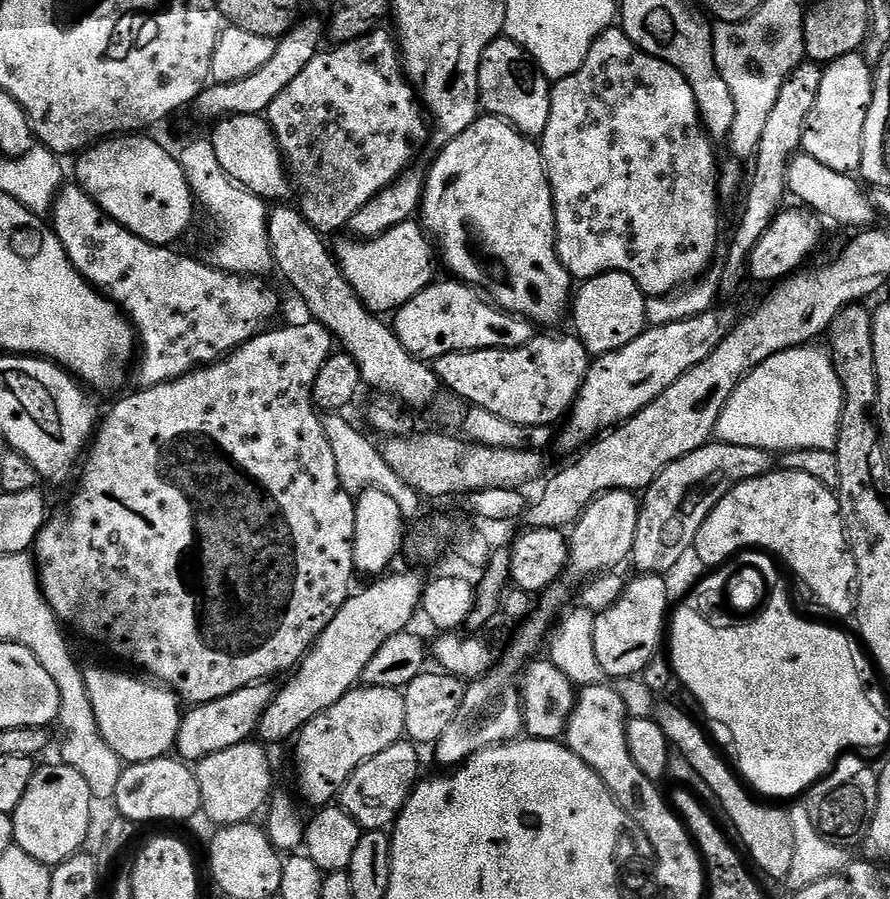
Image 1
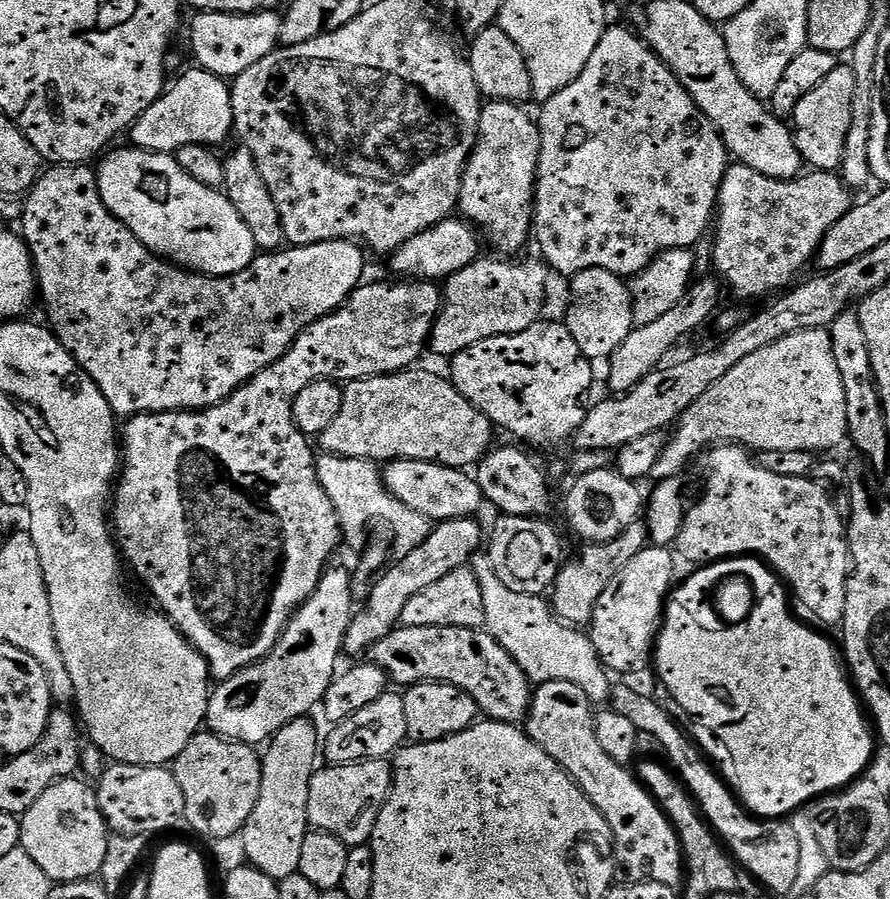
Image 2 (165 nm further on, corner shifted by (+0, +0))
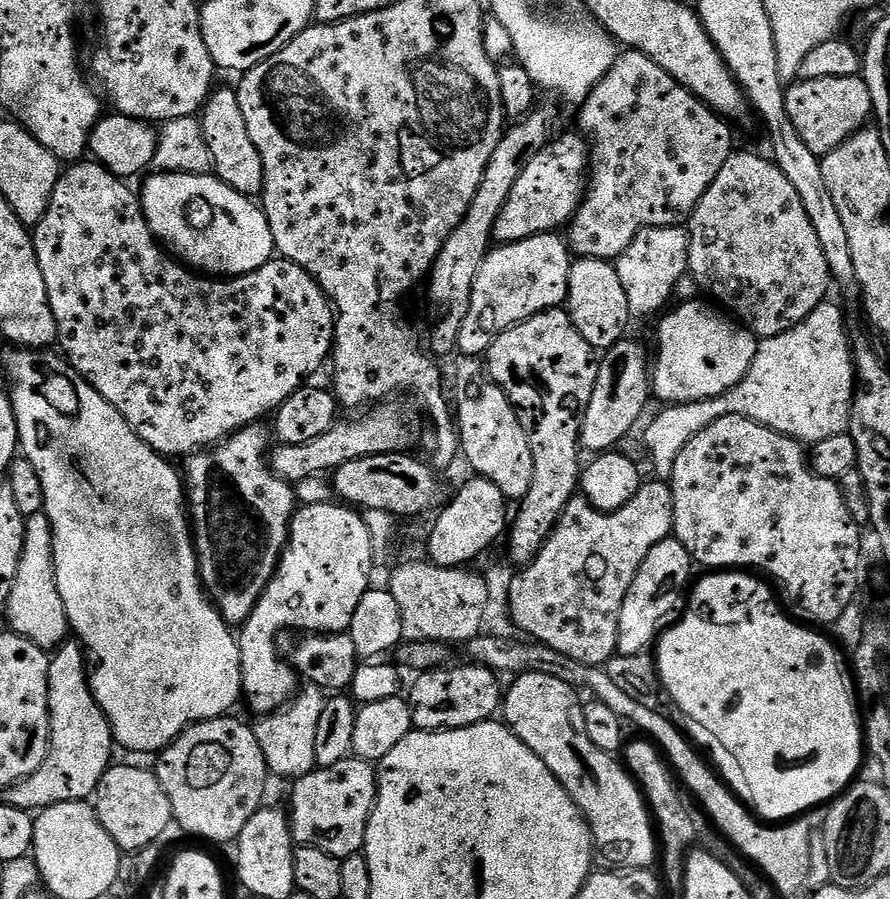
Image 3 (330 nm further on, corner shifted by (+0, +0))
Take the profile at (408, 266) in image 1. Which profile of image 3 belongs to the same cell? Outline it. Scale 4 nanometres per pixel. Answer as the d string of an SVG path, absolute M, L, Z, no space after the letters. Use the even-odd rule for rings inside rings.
M573 132L557 140L549 139L540 151L532 153L518 174L518 182L514 184L506 206L502 206L494 233L497 245L513 244L531 236L541 236L544 232L555 233L576 215L584 203L586 185L590 179L590 145L583 135Z

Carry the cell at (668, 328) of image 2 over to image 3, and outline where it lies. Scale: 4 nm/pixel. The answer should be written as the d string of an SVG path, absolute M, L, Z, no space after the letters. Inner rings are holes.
M625 338L603 353L598 370L598 382L594 382L594 394L590 394L590 406L580 427L580 446L585 453L603 454L613 451L620 439L633 435L636 423L643 421L644 407L650 400L650 356L636 340Z

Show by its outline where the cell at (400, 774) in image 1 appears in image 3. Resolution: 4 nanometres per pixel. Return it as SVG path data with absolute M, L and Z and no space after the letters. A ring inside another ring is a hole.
M349 758L338 766L317 767L292 785L291 832L297 845L309 844L331 856L357 855L364 847L368 819L376 804L377 769L367 760Z

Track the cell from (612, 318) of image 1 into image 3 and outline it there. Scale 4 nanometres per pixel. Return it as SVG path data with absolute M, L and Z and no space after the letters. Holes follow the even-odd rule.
M576 258L572 261L566 311L572 317L574 326L586 342L597 350L612 348L625 339L628 320L633 319L630 302L626 302L626 290L618 279L615 263L607 260L586 260Z

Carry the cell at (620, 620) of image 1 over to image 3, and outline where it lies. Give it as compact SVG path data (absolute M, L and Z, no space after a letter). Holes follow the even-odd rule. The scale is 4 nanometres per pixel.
M675 538L662 541L658 546L654 546L654 550L650 550L650 554L646 554L634 582L630 582L630 590L620 611L619 655L645 655L659 641L661 632L672 627L677 619L684 615L686 593L693 579L692 568L694 569L694 561L691 554L686 550L686 546L682 546L682 542Z

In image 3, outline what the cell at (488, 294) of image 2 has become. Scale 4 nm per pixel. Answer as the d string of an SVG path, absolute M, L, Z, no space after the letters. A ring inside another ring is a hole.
M544 232L541 236L531 236L513 244L493 247L482 262L482 266L478 266L478 274L474 278L468 309L458 330L457 349L464 356L483 357L491 344L506 330L510 330L514 325L526 322L546 310L561 307L568 298L568 283L573 259L573 253L570 251L565 237L551 232Z

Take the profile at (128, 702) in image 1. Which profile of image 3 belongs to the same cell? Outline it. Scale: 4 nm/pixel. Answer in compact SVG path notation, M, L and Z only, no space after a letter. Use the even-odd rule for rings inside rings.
M17 347L4 356L4 372L8 375L7 387L16 429L18 430L19 451L38 470L38 478L42 478L42 494L44 495L43 515L47 516L52 527L52 549L54 550L54 570L58 582L58 594L62 594L62 606L66 610L69 629L75 639L97 660L96 668L91 669L90 683L92 693L102 706L106 718L112 727L112 739L117 745L129 748L132 752L159 753L168 747L173 740L179 738L189 724L198 724L201 720L216 720L219 716L231 713L232 707L242 696L242 666L240 665L240 642L237 633L224 621L222 614L216 609L200 579L200 558L198 545L190 523L190 513L186 507L186 489L181 473L171 459L165 458L150 447L136 431L82 378L76 369L68 363L63 355L52 350L33 350Z

